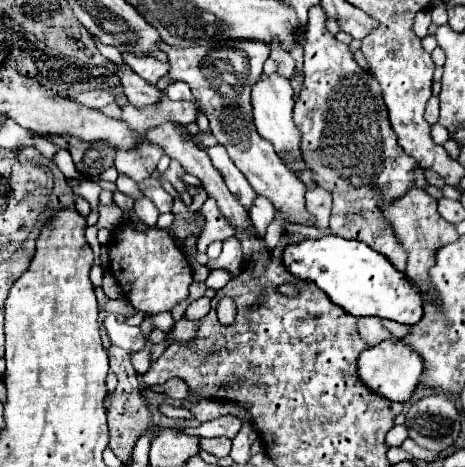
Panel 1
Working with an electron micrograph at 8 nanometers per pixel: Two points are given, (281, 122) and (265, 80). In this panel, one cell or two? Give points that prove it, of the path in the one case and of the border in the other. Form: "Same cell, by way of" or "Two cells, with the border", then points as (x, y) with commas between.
Same cell, by way of (271, 101)

